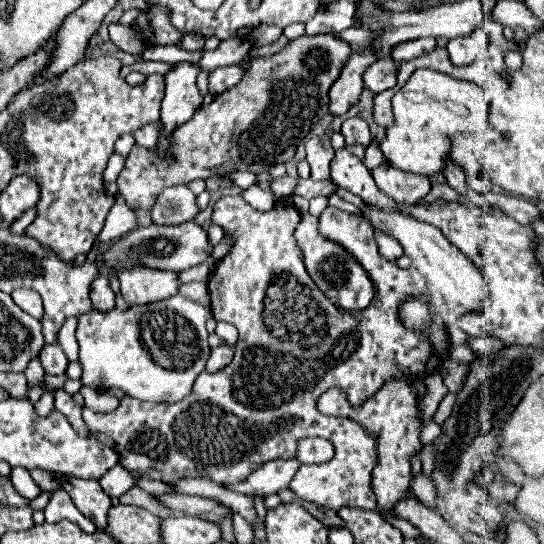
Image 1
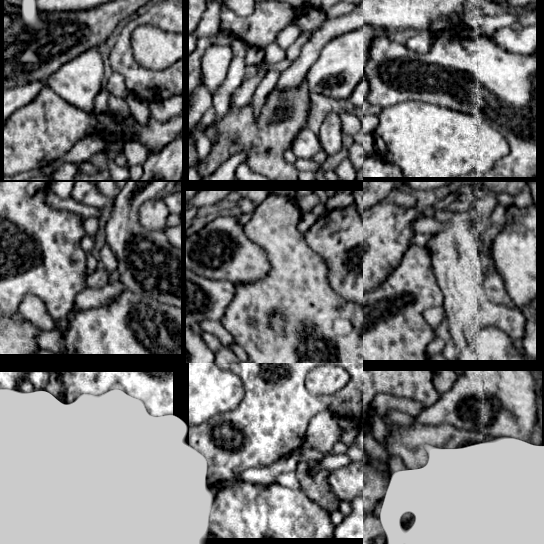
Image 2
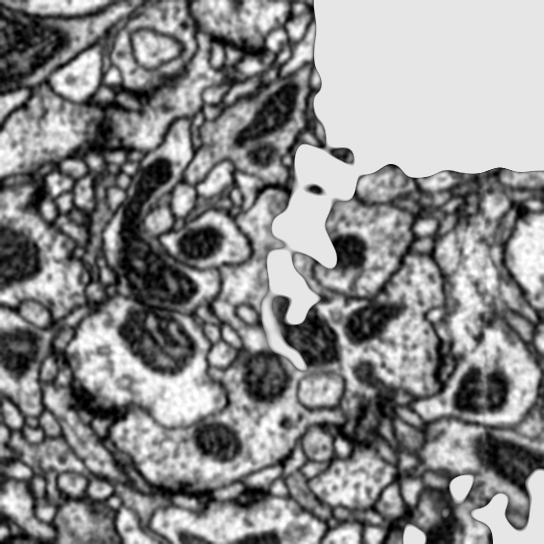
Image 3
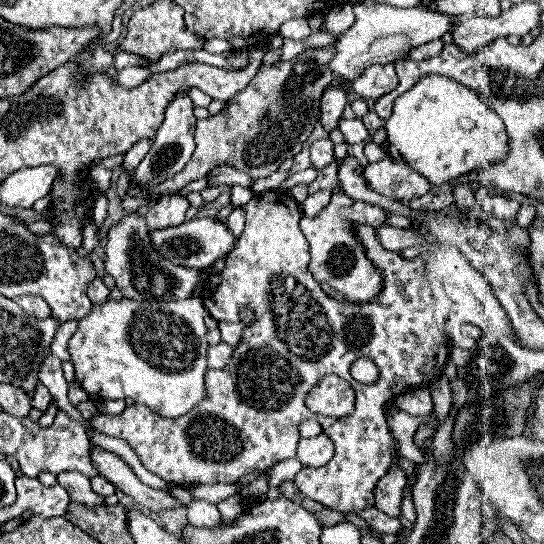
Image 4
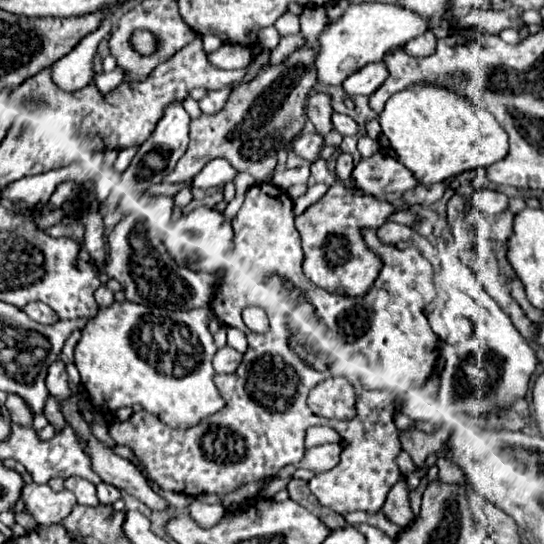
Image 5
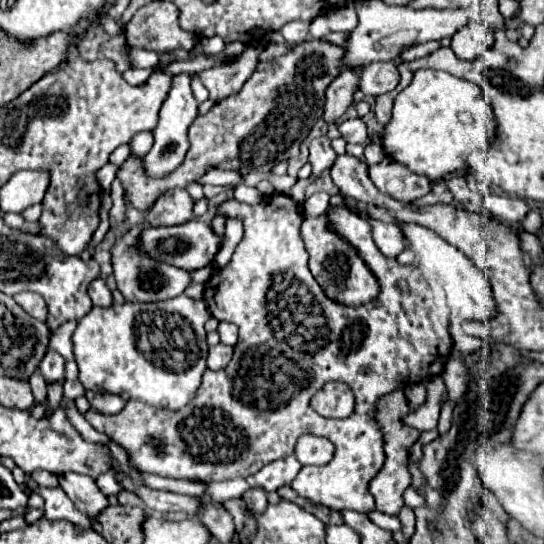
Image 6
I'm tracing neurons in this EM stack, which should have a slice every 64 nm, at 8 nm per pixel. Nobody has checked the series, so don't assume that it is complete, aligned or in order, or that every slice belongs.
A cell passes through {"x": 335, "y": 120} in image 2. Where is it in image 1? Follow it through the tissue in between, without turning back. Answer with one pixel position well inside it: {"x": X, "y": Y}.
{"x": 345, "y": 94}

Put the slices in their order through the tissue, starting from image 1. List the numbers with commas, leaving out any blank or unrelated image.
1, 6, 4, 5, 3, 2

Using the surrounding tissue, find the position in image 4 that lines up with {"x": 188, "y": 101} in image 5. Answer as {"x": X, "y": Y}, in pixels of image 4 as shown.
{"x": 195, "y": 106}

